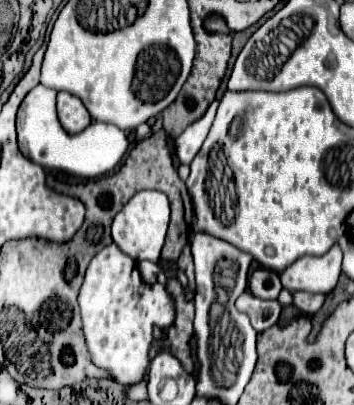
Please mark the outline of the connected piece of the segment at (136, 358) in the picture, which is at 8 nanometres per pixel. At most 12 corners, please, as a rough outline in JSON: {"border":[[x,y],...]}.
{"border":[[111,243],[79,291],[95,365],[143,381],[155,327],[175,319]]}

